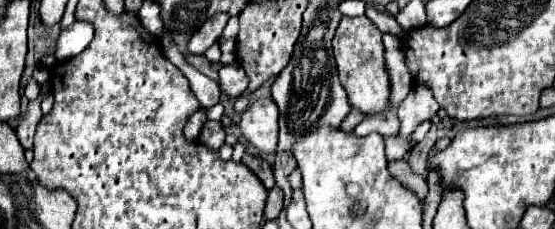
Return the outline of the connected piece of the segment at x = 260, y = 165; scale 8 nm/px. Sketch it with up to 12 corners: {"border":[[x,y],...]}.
{"border":[[244,154],[242,162],[268,190],[276,184],[264,158]]}

